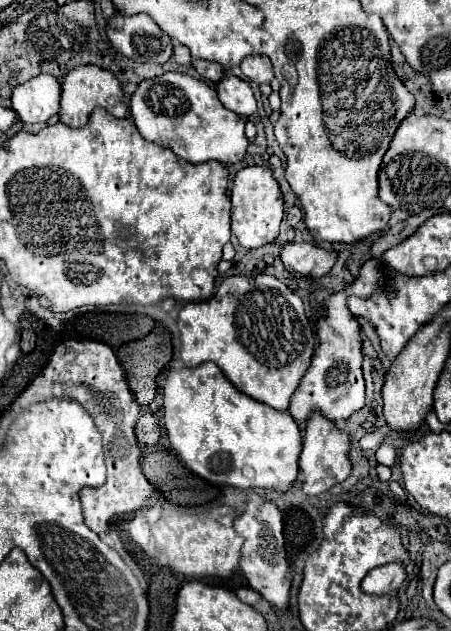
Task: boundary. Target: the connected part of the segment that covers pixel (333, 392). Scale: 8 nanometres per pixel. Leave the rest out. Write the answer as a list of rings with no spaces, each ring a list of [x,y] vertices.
[[[370,259],[362,265],[358,277],[346,285],[344,291],[332,295],[328,303],[324,305],[324,313],[318,319],[318,349],[314,351],[312,365],[308,367],[306,375],[300,381],[300,387],[294,391],[290,399],[288,413],[292,419],[298,423],[298,427],[304,431],[306,421],[314,413],[322,413],[326,419],[332,423],[346,421],[354,411],[364,407],[364,379],[362,379],[362,347],[360,347],[360,325],[356,317],[348,311],[346,307],[346,297],[348,295],[358,295],[358,297],[368,297],[378,285],[382,283],[382,273],[380,273],[380,261]]]

